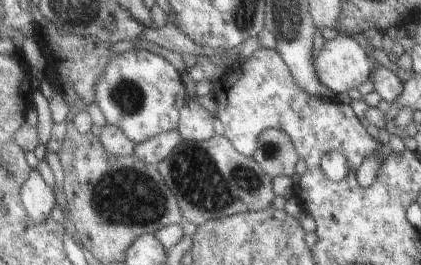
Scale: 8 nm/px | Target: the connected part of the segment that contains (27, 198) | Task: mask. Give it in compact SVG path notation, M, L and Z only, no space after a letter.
M36 169L23 182L19 200L27 212L29 224L39 224L50 218L51 210L56 205L53 186L49 186Z

